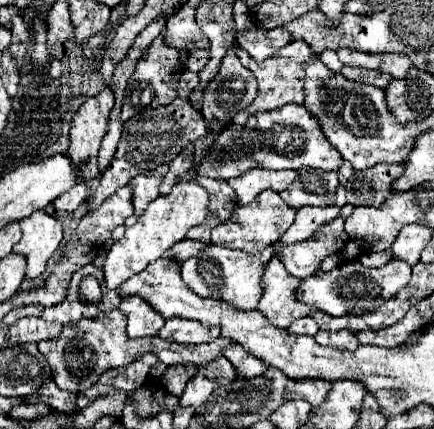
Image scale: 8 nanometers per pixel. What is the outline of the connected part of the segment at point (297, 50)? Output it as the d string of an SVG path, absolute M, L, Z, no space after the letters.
M302 40L292 42L284 48L280 48L280 52L264 62L254 62L246 52L242 52L242 64L254 72L256 80L258 80L258 96L256 100L244 108L242 112L238 112L234 116L234 124L246 124L246 120L258 112L268 112L268 110L276 110L280 106L286 106L290 102L294 104L302 104L304 102L304 64L314 56L314 52L310 50L310 46Z

